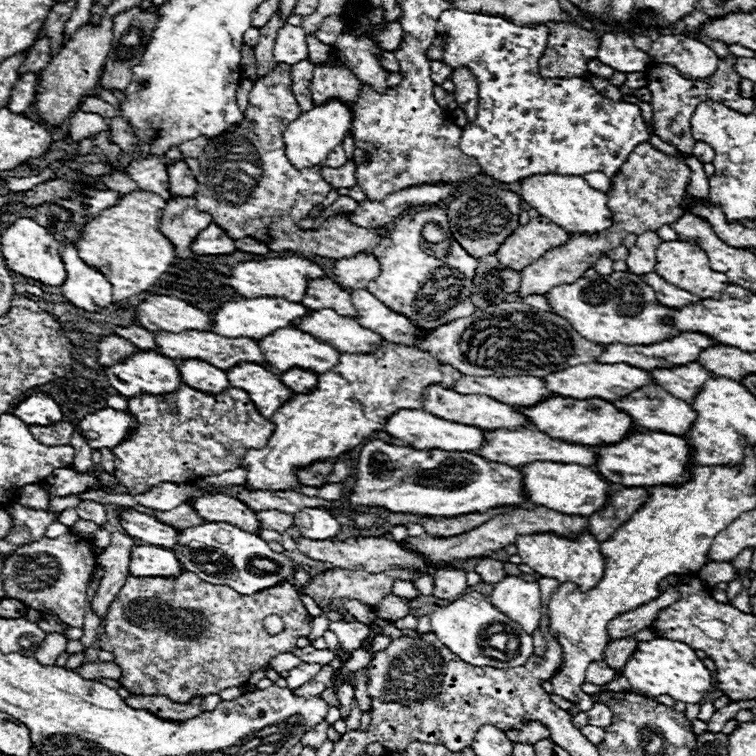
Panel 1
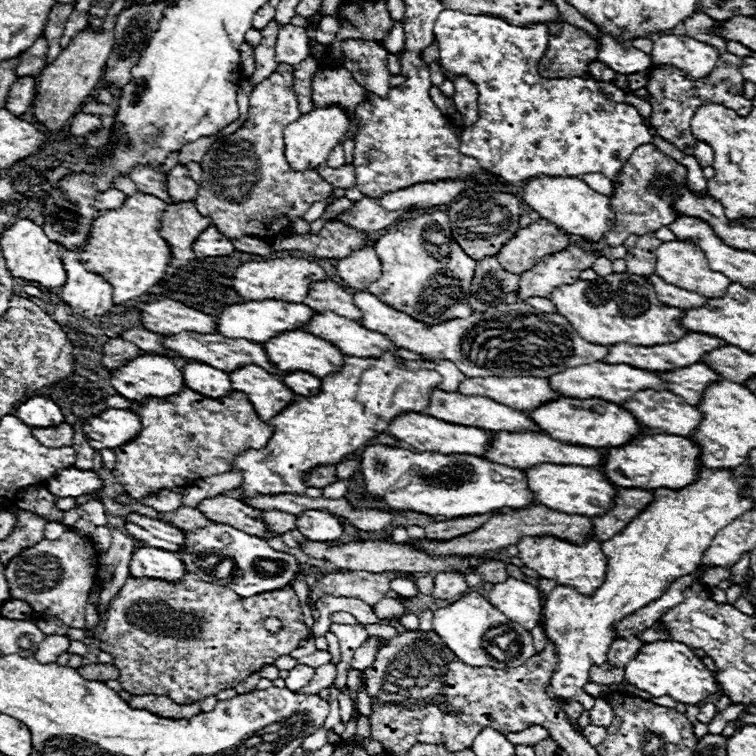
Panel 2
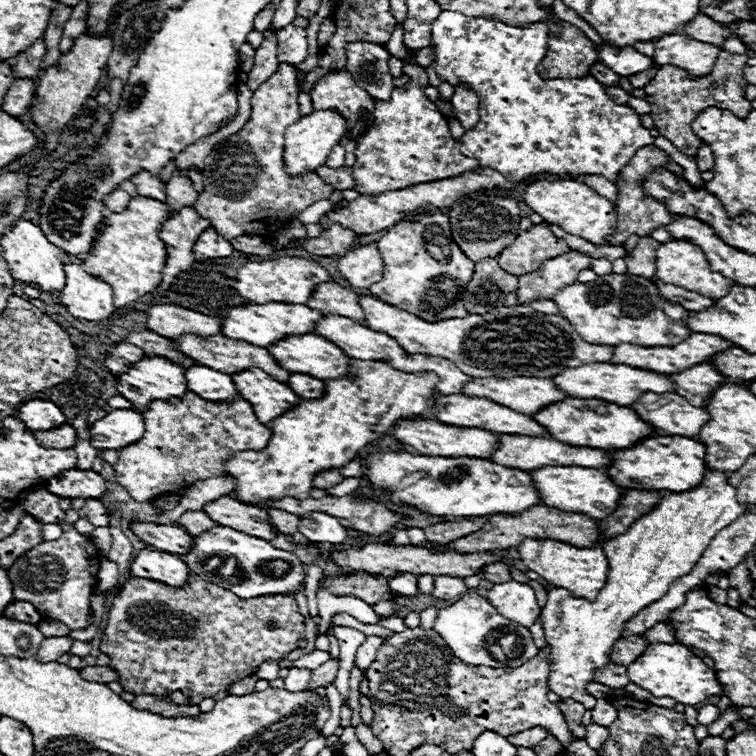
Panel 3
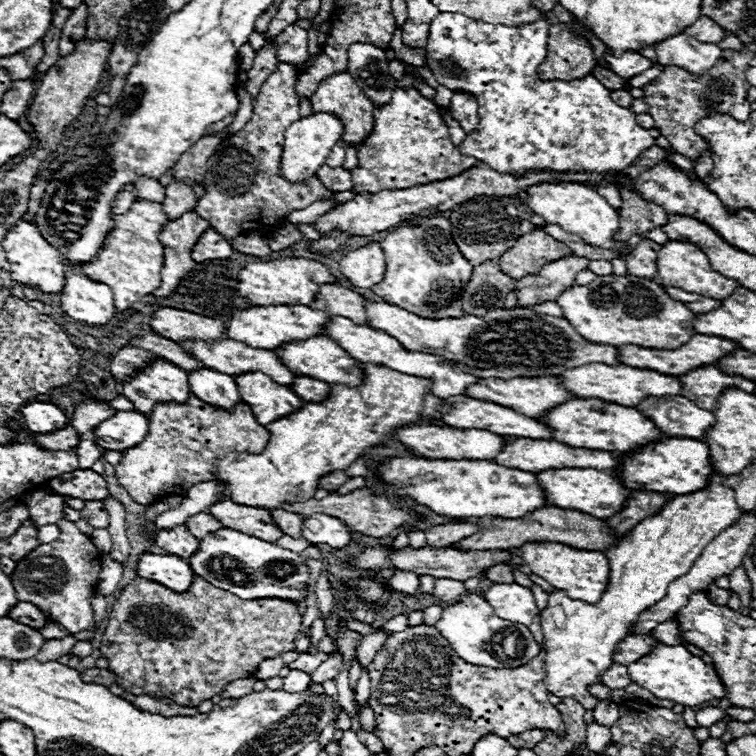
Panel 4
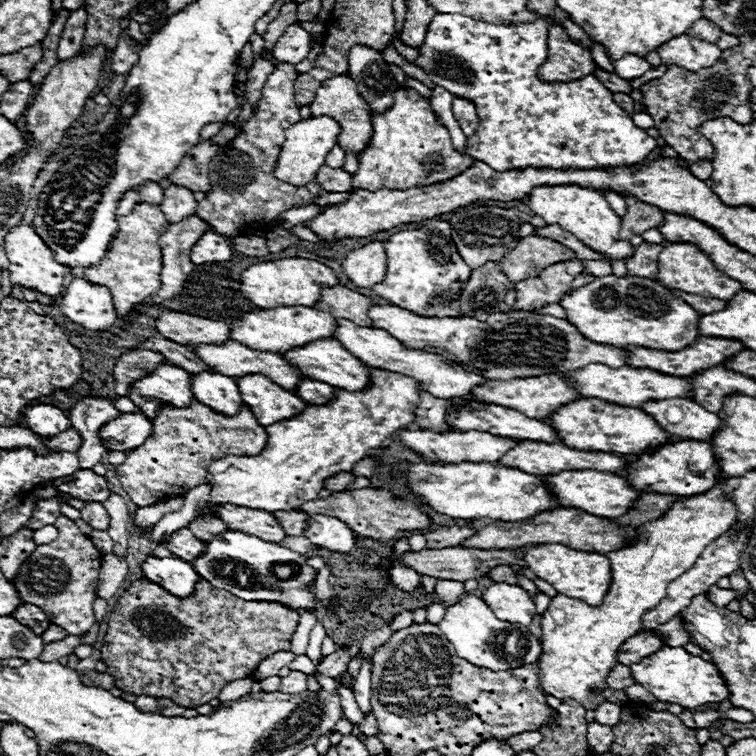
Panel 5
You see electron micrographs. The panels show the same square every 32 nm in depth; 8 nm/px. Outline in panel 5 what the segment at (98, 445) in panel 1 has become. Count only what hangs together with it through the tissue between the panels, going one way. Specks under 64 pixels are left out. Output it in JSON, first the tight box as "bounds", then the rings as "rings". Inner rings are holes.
{"bounds":[98,412,152,452],"rings":[[[122,412],[114,420],[106,422],[98,434],[108,450],[126,452],[140,446],[152,434],[152,426],[140,412]]]}

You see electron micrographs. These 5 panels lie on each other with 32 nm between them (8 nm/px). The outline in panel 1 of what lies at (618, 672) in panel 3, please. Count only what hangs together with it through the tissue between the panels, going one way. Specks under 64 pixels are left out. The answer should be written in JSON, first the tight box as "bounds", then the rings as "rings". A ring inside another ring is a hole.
{"bounds":[586,662,616,686],"rings":[[[590,662],[588,670],[586,670],[586,682],[602,686],[602,684],[610,682],[614,674],[616,674],[616,670],[612,670],[606,662]]]}

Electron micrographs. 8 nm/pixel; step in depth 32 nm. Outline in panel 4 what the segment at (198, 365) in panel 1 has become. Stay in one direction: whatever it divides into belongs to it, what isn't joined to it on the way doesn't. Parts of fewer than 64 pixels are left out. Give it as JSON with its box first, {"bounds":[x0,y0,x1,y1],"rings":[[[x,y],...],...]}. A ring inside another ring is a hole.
{"bounds":[188,368,240,410],"rings":[[[210,368],[190,370],[188,384],[192,394],[204,402],[212,402],[212,406],[226,406],[226,410],[230,410],[240,400],[234,378]]]}

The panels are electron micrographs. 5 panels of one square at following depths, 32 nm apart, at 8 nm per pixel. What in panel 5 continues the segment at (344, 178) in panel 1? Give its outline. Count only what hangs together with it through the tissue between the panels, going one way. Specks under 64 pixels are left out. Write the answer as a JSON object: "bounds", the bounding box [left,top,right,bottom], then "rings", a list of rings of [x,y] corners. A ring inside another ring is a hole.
{"bounds":[316,166,352,192],"rings":[[[322,166],[316,174],[316,180],[320,180],[320,186],[324,186],[324,190],[330,190],[330,192],[352,190],[352,176],[342,168],[332,170],[328,166]]]}

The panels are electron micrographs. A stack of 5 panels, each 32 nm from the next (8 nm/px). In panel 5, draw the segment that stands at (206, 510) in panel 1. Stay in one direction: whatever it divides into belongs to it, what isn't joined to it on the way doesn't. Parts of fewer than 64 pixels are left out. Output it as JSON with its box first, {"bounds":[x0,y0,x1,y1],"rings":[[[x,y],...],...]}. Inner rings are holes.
{"bounds":[216,504,286,542],"rings":[[[222,504],[216,508],[216,516],[232,530],[244,530],[246,534],[256,534],[258,538],[264,538],[266,542],[280,542],[286,534],[280,530],[280,524],[276,518],[272,518],[266,510],[246,508],[246,506],[234,506],[234,504]]]}

